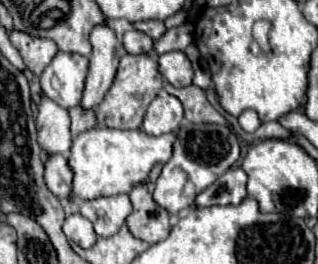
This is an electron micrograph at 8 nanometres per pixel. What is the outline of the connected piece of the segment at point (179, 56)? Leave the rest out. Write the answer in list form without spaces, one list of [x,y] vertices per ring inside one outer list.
[[[169,51],[159,55],[159,69],[173,87],[187,87],[193,81],[193,67],[183,51]]]

